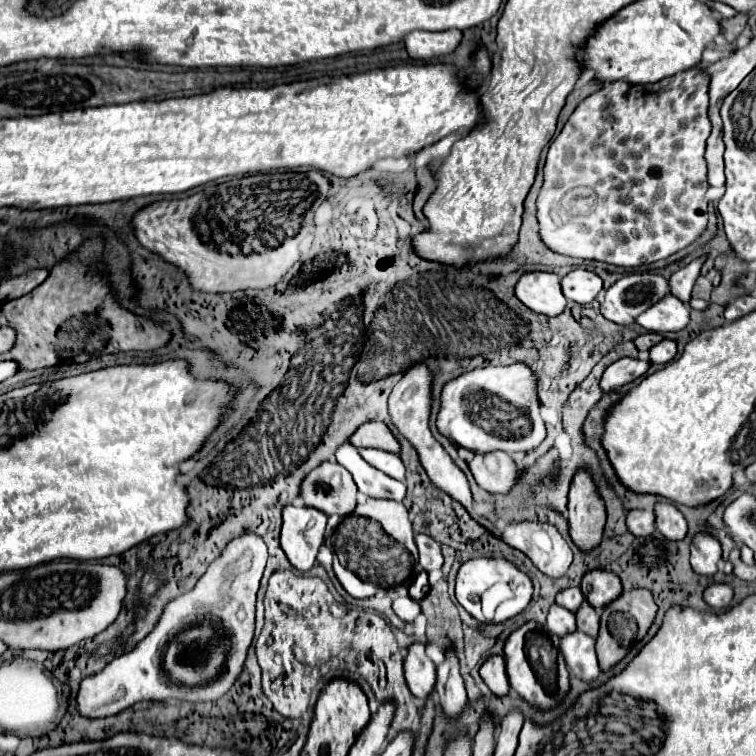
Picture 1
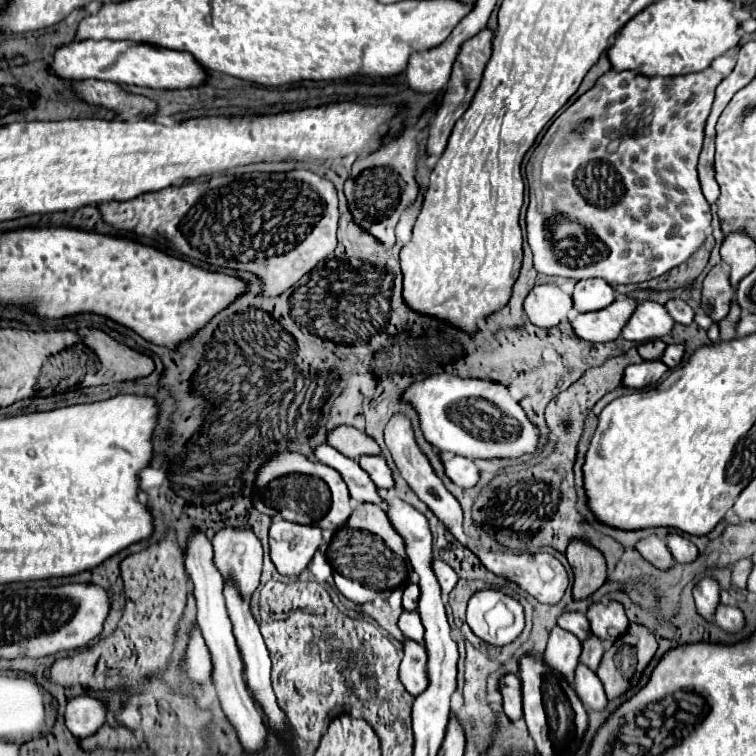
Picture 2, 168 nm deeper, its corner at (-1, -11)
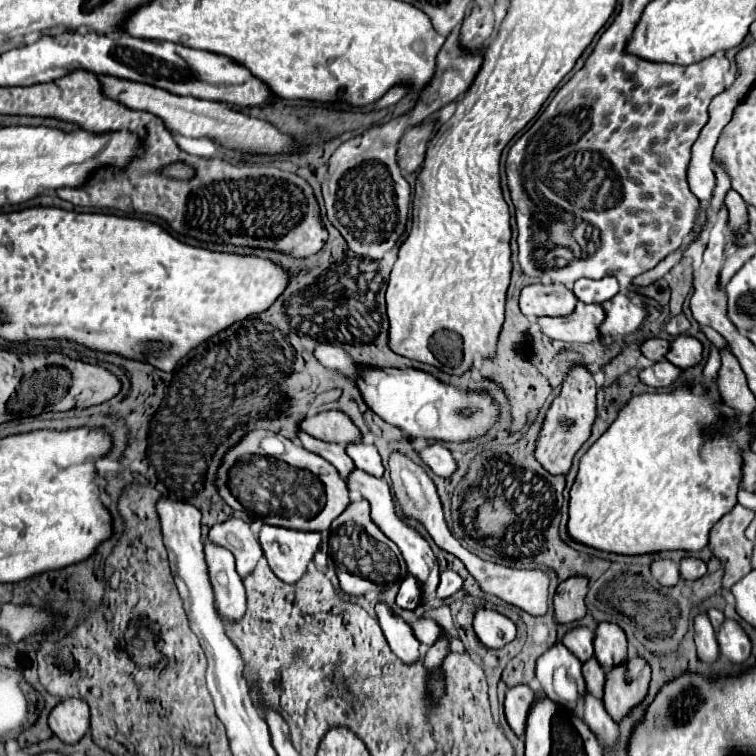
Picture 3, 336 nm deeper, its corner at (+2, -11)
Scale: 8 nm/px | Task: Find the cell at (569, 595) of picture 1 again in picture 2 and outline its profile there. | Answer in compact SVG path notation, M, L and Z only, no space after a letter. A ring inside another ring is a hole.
M579 611L559 615L557 625L559 625L559 627L563 627L565 631L571 631L571 633L573 633L573 635L575 635L579 641L583 641L583 639L585 639L585 637L591 633L587 617L585 617L583 613L579 613Z

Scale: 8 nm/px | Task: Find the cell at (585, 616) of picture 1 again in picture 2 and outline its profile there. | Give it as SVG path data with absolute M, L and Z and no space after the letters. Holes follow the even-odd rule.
M589 635L585 641L583 641L583 653L581 653L581 661L587 663L587 667L591 667L593 671L597 669L599 665L599 659L603 657L605 649L603 649L603 643L599 637L595 635Z

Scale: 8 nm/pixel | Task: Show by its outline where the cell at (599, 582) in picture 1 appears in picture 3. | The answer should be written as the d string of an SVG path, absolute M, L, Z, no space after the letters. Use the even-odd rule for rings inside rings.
M612 623L598 625L594 637L594 657L606 671L628 661L626 635L618 625Z

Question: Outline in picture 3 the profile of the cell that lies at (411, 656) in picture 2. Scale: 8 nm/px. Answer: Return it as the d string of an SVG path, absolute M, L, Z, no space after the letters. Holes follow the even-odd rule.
M386 603L376 605L376 617L390 649L406 663L416 661L420 657L420 641L414 637L412 627L400 615L396 615Z

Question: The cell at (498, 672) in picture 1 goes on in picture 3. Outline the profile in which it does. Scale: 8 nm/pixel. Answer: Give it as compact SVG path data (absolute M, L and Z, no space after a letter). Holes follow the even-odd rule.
M528 685L512 687L512 689L508 689L508 693L506 693L506 703L504 703L506 719L508 719L508 725L512 727L512 731L514 731L520 739L524 739L526 717L528 717L530 707L534 705L534 701L536 701L536 693L534 693Z

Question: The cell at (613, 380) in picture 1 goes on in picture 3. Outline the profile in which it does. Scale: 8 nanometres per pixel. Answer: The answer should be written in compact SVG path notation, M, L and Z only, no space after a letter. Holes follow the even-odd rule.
M662 359L652 367L640 371L640 379L650 387L670 387L680 377L680 373L682 373L680 367L674 367L670 361Z

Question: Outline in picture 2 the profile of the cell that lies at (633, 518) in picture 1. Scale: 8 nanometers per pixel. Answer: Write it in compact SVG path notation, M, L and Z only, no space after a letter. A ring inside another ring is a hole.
M649 535L649 537L641 539L637 543L637 551L659 569L669 569L673 565L673 559L671 559L671 553L667 551L665 541L657 535Z

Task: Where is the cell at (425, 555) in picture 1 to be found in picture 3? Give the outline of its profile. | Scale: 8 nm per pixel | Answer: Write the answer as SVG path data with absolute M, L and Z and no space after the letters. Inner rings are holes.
M442 571L442 573L440 573L440 585L438 585L436 593L438 593L440 599L448 599L448 597L452 597L452 595L456 595L456 593L460 591L462 583L464 583L464 581L462 581L462 577L460 577L458 573Z

